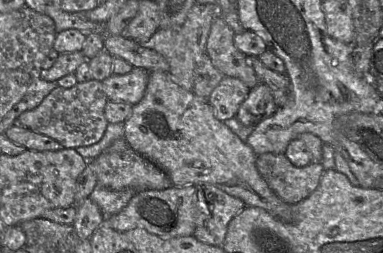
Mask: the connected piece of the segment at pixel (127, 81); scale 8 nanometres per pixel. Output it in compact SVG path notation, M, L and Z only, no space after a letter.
M133 67L128 74L112 74L101 82L103 91L109 100L123 101L135 105L144 97L148 79L148 70Z

